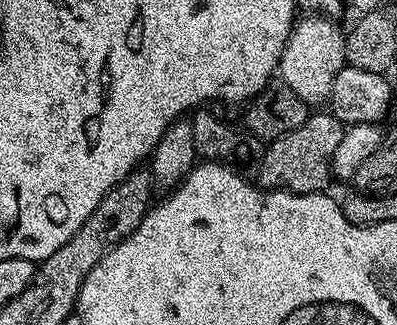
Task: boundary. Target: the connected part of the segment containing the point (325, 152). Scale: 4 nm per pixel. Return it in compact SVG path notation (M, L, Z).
M319 111L323 112L308 115L307 121L297 126L297 130L289 130L289 134L264 147L257 173L258 187L281 192L323 192L326 184L332 183L331 159L341 143L345 126L330 111Z

